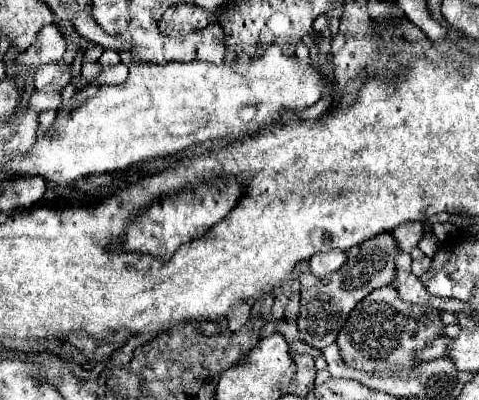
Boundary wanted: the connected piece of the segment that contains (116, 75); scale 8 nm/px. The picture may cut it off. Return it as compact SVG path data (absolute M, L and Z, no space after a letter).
M120 63L116 67L104 67L102 73L92 81L96 85L106 85L106 83L122 83L128 77L128 65Z

